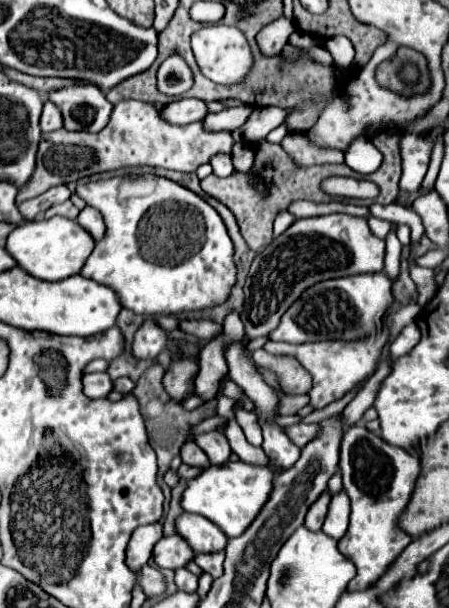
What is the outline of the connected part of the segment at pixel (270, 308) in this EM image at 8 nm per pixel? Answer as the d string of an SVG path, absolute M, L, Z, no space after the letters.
M330 214L318 218L302 218L296 220L282 236L276 236L270 246L262 254L258 254L252 262L244 284L244 312L242 322L246 328L246 336L256 338L250 341L246 348L250 352L261 348L288 306L294 304L298 296L310 286L330 280L344 278L354 274L376 274L384 270L386 242L372 234L368 222L364 218L348 216L348 214Z

